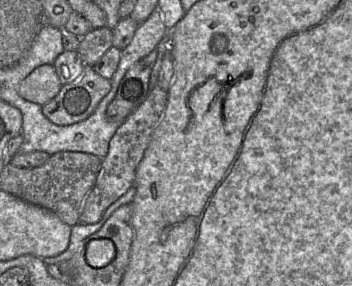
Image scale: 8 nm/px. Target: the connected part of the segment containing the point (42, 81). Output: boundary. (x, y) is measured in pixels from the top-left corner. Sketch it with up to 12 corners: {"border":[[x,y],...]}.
{"border":[[53,64],[19,83],[24,99],[43,106],[61,86]]}

